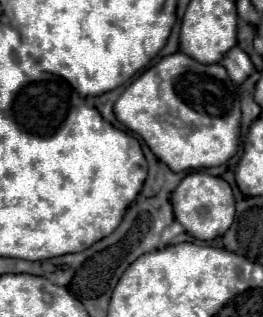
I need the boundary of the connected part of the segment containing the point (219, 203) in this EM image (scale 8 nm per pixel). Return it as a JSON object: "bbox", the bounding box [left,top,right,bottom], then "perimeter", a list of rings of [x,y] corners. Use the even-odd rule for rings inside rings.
{"bbox":[172,172,234,240],"perimeter":[[[190,172],[172,192],[172,208],[176,220],[184,226],[188,234],[198,240],[214,240],[222,236],[234,222],[234,196],[226,180],[210,176],[206,172]]]}

